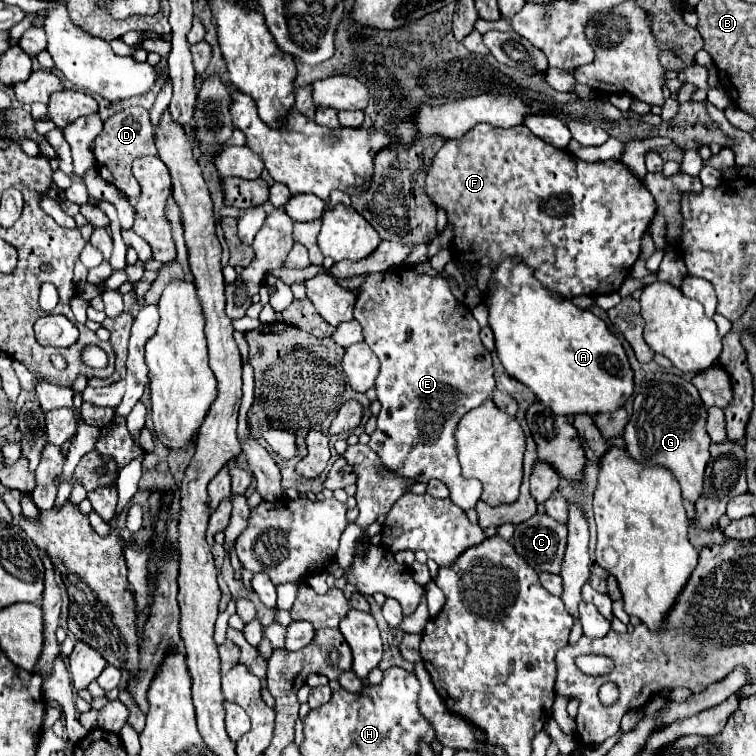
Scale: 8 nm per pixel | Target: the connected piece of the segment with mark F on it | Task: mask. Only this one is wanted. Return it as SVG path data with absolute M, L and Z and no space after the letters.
M483 122L483 124L473 126L463 138L447 140L441 146L441 150L435 154L435 158L433 158L433 162L431 162L429 170L427 170L425 192L433 200L433 204L437 208L443 208L447 212L447 222L453 226L453 246L451 246L453 252L451 252L451 256L465 272L471 266L479 264L479 260L483 256L489 256L495 264L501 264L501 260L507 260L507 258L517 258L517 260L525 262L533 270L533 276L537 280L541 280L541 284L547 290L557 292L559 296L563 296L567 300L571 300L575 296L581 296L581 294L611 294L611 292L617 292L621 288L625 276L629 274L631 266L639 258L641 236L645 234L645 230L651 224L651 218L655 216L655 200L653 200L653 196L633 176L633 172L629 172L629 168L625 168L623 162L619 162L619 160L605 160L605 162L595 162L595 164L583 162L577 156L573 156L571 152L557 150L551 144L543 142L539 136L535 136L525 126L521 126L521 128L495 128L495 126Z

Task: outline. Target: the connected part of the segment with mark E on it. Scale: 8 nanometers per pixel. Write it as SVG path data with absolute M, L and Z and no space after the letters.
M407 264L379 274L367 274L359 290L355 320L363 328L365 342L381 360L381 372L375 380L381 412L377 418L377 430L371 434L369 448L381 458L385 470L417 482L437 478L449 488L449 498L457 506L465 510L473 508L481 496L481 482L461 476L453 448L453 428L469 410L481 406L485 398L491 398L491 392L495 390L491 354L479 338L477 320L471 316L469 308L451 294L445 278L431 278L425 274L417 276Z

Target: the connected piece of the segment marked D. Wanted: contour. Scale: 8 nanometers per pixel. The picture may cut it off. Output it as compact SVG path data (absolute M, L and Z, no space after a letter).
M131 106L131 108L125 108L123 112L117 112L115 116L107 118L101 134L95 140L95 152L93 154L97 158L97 170L107 182L111 182L127 198L139 196L141 192L139 192L139 184L137 184L135 176L131 174L131 164L135 158L157 154L149 112L141 106Z

